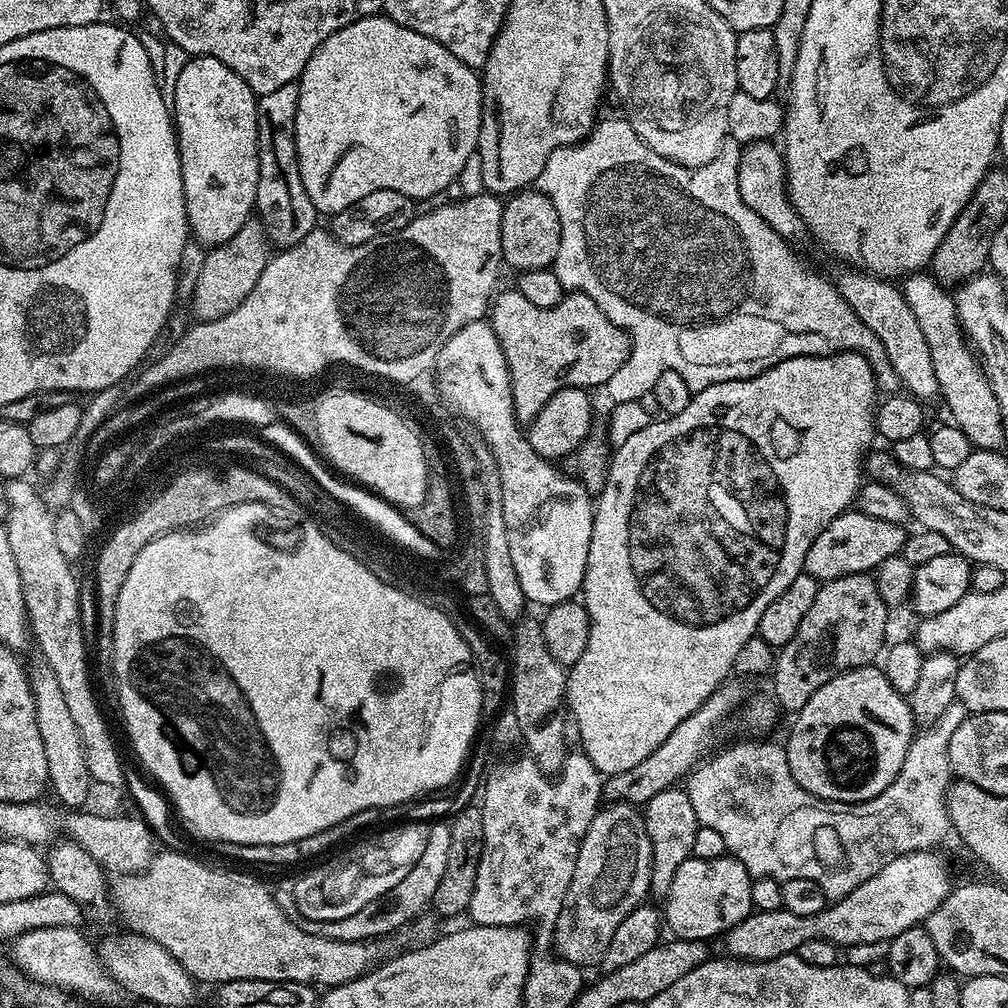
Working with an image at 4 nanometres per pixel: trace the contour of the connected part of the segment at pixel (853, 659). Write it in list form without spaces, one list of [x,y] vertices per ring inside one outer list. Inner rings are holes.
[[[855,572],[842,578],[823,581],[814,602],[810,605],[810,610],[806,613],[806,618],[802,618],[798,626],[798,634],[794,634],[794,638],[790,638],[790,642],[786,642],[786,646],[779,649],[775,657],[774,667],[770,673],[773,692],[771,695],[775,703],[783,711],[785,708],[789,714],[795,714],[802,706],[806,706],[806,702],[810,702],[814,690],[826,686],[830,678],[849,672],[851,668],[871,665],[875,661],[872,659],[876,655],[877,659],[885,647],[884,631],[888,628],[888,615],[890,615],[890,609],[882,602],[876,589],[876,581],[871,575]]]

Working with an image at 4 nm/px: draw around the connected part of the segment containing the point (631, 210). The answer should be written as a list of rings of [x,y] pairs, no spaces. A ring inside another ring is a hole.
[[[601,119],[579,144],[568,144],[565,148],[554,150],[554,154],[546,158],[546,166],[538,181],[539,190],[548,196],[558,212],[558,218],[561,219],[560,253],[554,263],[558,282],[562,282],[568,292],[581,292],[594,298],[602,314],[606,314],[606,318],[610,318],[614,326],[624,329],[632,340],[631,354],[618,370],[618,374],[614,374],[614,378],[610,378],[606,385],[613,405],[640,401],[644,394],[651,392],[654,382],[658,382],[664,372],[682,374],[686,386],[695,394],[718,382],[745,380],[757,376],[778,362],[795,356],[835,356],[837,352],[858,352],[865,356],[876,376],[877,385],[888,394],[897,391],[898,381],[890,366],[890,358],[886,358],[886,350],[882,350],[882,342],[878,342],[874,330],[870,330],[870,326],[866,326],[862,318],[858,318],[858,314],[850,310],[850,306],[838,294],[831,279],[823,280],[818,273],[807,272],[803,262],[792,253],[793,245],[783,240],[765,220],[758,218],[758,214],[750,210],[750,206],[746,206],[746,202],[742,202],[742,194],[738,190],[738,162],[742,145],[738,141],[731,138],[725,140],[719,156],[697,168],[687,168],[650,150],[650,146],[632,129],[627,119],[619,119]]]

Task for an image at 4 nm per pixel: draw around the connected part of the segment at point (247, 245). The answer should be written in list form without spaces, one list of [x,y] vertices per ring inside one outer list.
[[[250,218],[224,244],[218,244],[207,249],[204,261],[196,272],[196,285],[192,288],[192,312],[197,321],[222,318],[222,314],[230,314],[234,306],[258,286],[258,278],[262,278],[262,270],[266,270],[270,259],[270,241],[264,232],[264,225],[259,219]]]

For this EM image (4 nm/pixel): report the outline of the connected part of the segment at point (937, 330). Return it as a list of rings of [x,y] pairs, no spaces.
[[[924,270],[903,277],[902,291],[910,310],[914,310],[914,318],[918,318],[922,334],[926,334],[930,362],[934,362],[934,378],[938,378],[940,396],[952,415],[949,417],[964,431],[966,438],[970,438],[973,449],[1003,449],[1006,426],[1002,422],[998,398],[994,398],[984,367],[960,329],[953,293]]]

